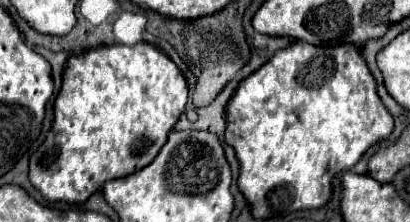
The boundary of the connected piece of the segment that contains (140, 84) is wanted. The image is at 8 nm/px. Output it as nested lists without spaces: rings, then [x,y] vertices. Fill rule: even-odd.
[[[137,43],[133,47],[127,47],[127,45],[111,45],[111,47],[97,47],[97,49],[89,49],[87,53],[81,53],[81,55],[73,55],[69,57],[67,65],[65,65],[65,71],[63,71],[63,85],[61,85],[61,91],[53,103],[53,111],[55,111],[55,119],[53,119],[53,127],[51,131],[47,133],[47,139],[45,143],[31,155],[31,161],[29,161],[29,181],[35,185],[35,189],[47,199],[47,201],[67,201],[67,203],[85,203],[95,191],[99,191],[103,187],[105,181],[111,181],[111,179],[119,179],[119,177],[125,177],[133,171],[139,171],[143,169],[145,165],[149,165],[157,153],[161,151],[161,147],[165,145],[167,141],[167,135],[169,131],[173,129],[173,125],[177,123],[179,115],[183,113],[185,109],[185,103],[187,103],[187,81],[183,79],[181,71],[177,69],[177,65],[165,55],[161,53],[155,45],[151,43]]]

